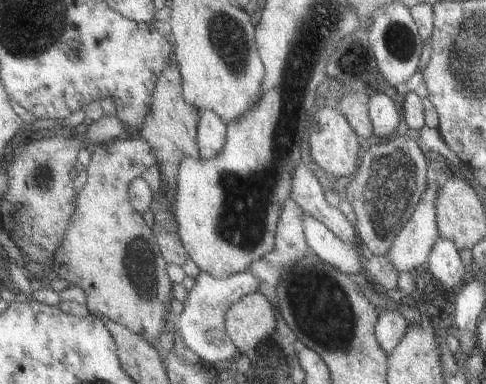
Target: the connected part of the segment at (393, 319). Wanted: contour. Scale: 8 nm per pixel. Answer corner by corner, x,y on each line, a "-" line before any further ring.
397,309
381,311
374,326
374,333
381,348
389,354
401,342
409,327
410,323
403,317
401,311

